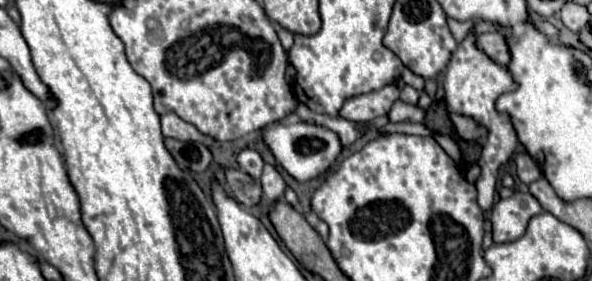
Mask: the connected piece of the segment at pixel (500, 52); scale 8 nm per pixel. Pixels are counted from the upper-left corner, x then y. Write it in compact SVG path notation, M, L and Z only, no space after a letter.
M499 32L479 34L475 38L475 46L481 52L485 52L491 60L495 60L495 64L507 66L507 62L509 62L509 48L507 48L507 42L505 42L503 34L499 34Z

